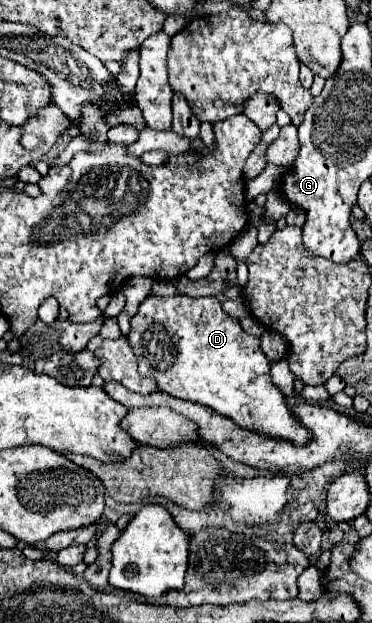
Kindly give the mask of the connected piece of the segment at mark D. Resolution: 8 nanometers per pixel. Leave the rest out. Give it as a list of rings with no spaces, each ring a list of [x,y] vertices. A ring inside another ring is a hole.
[[[148,296],[140,304],[138,314],[130,320],[126,340],[138,358],[140,374],[152,378],[160,392],[208,406],[256,434],[290,440],[296,446],[312,442],[312,434],[304,430],[300,420],[296,420],[288,398],[272,382],[272,364],[260,348],[260,338],[246,334],[240,322],[230,318],[214,296]],[[152,326],[160,326],[164,334],[144,334],[144,330],[152,330]],[[140,338],[144,338],[144,342],[170,342],[172,338],[172,344],[144,344],[148,346],[148,354],[144,354]],[[144,358],[152,358],[152,362],[164,366],[164,370],[148,366]]]

